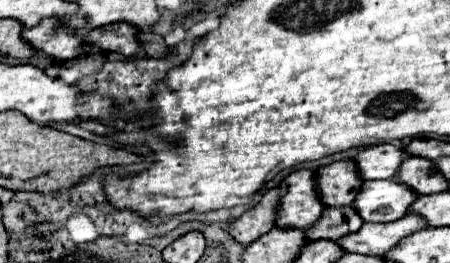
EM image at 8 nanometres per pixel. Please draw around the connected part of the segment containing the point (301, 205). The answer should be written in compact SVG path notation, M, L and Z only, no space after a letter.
M296 170L280 182L280 202L274 220L276 228L298 228L306 230L324 212L314 188L312 170Z

